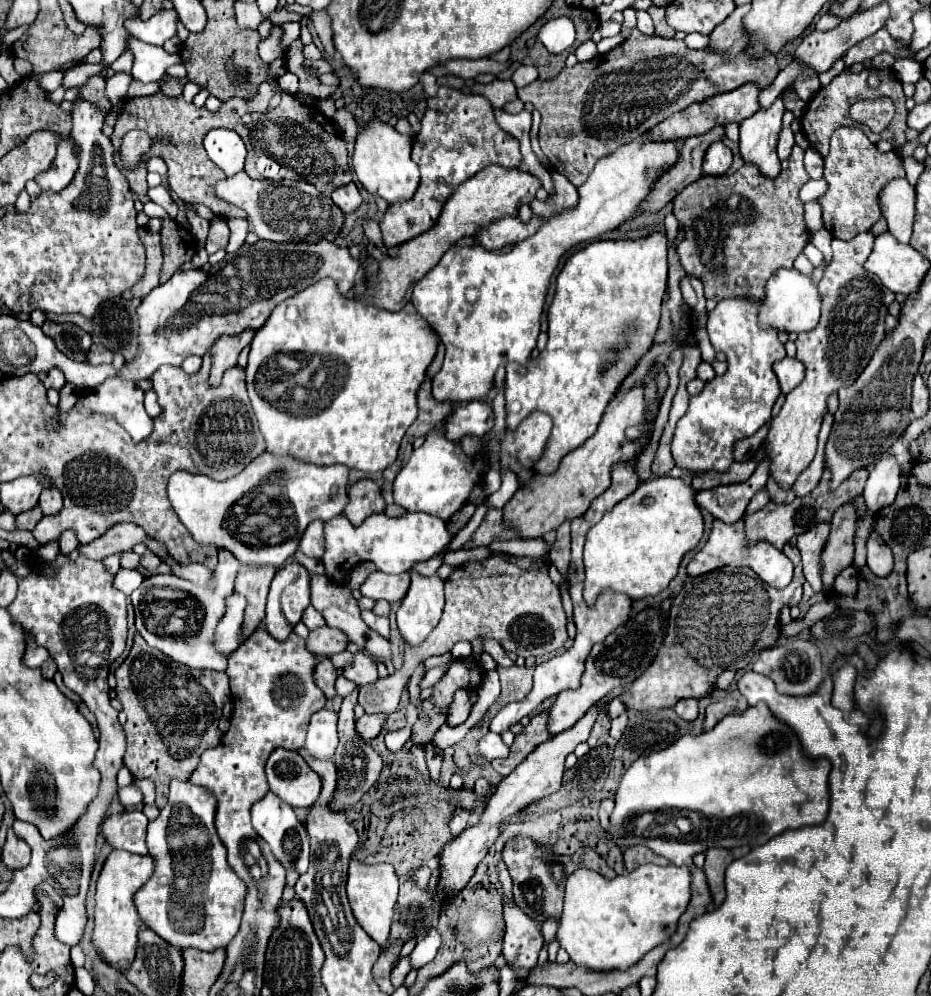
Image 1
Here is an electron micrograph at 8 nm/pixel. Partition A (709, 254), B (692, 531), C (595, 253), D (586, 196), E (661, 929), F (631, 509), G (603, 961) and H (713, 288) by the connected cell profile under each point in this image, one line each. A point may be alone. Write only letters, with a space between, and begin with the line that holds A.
A H
B F
C
D
E G

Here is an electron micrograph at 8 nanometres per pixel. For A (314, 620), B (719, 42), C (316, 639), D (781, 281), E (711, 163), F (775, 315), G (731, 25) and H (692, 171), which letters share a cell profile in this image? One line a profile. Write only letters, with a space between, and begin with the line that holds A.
A
B G
C
D F
E
H

